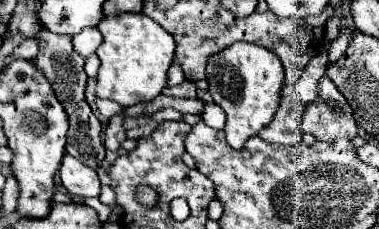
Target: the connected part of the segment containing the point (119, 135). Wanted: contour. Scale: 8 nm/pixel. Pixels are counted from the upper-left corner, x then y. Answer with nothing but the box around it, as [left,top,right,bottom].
[104,114,126,152]

